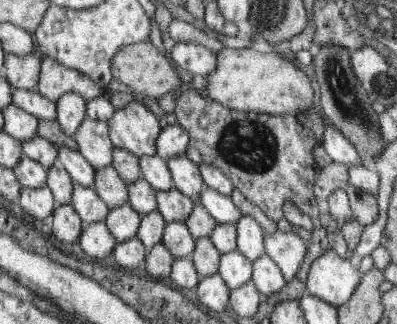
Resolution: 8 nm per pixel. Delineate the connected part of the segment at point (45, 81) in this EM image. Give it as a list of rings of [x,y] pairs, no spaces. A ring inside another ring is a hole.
[[[45,56],[43,70],[40,71],[40,84],[36,90],[52,102],[72,93],[79,94],[88,102],[100,96],[103,92],[102,87],[87,74],[73,68],[66,68],[59,60]]]

